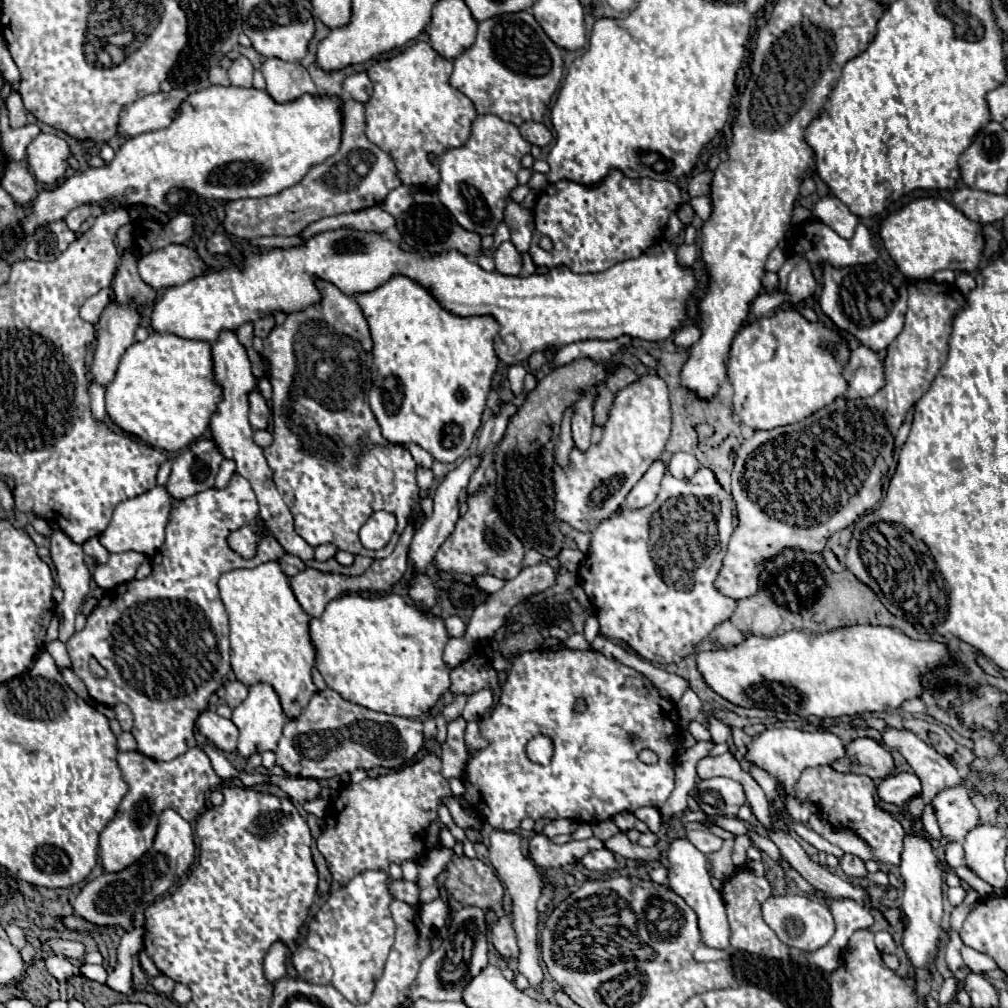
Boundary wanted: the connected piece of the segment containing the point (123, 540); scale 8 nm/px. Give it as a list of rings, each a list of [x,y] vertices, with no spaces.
[[[153,487],[151,491],[127,499],[123,503],[117,505],[117,509],[113,511],[113,519],[109,523],[109,527],[99,535],[101,545],[109,551],[109,553],[123,553],[123,551],[141,551],[147,557],[153,557],[155,551],[161,547],[161,541],[165,541],[165,525],[167,525],[167,517],[169,511],[173,507],[171,497],[167,495],[165,487]]]

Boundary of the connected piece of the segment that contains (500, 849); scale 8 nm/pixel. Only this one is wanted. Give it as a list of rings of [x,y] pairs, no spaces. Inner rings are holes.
[[[491,833],[491,847],[489,847],[489,859],[491,865],[497,871],[497,877],[505,885],[507,893],[513,899],[513,917],[515,917],[515,933],[517,933],[517,945],[521,949],[519,953],[519,973],[529,979],[533,987],[537,987],[543,979],[543,971],[539,965],[539,949],[537,949],[537,899],[541,895],[541,877],[537,867],[523,857],[521,853],[521,837],[517,833]]]

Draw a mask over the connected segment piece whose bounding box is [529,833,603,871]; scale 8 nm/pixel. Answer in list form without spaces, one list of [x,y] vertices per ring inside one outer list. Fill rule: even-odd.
[[[535,833],[529,839],[529,857],[539,869],[549,871],[555,867],[563,867],[567,863],[577,863],[585,853],[593,849],[601,849],[601,847],[603,847],[603,841],[599,841],[597,837],[589,837],[583,841],[569,841],[565,845],[555,845],[549,837]]]

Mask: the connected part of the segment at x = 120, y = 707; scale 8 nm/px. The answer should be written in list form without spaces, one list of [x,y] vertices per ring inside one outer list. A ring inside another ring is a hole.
[[[117,703],[113,709],[115,709],[115,715],[117,715],[117,721],[121,723],[121,729],[123,731],[131,731],[131,727],[133,727],[133,713],[131,713],[131,709],[127,705],[123,705],[123,703]]]

